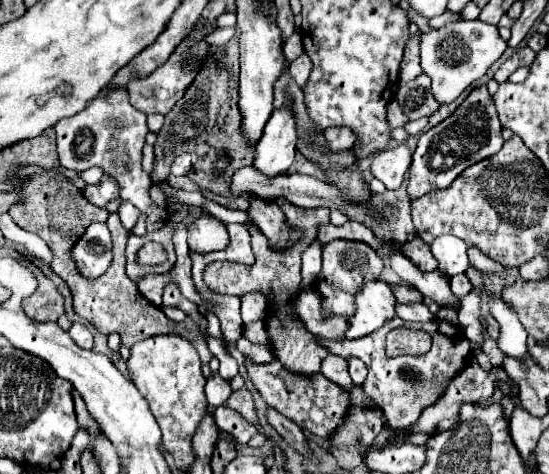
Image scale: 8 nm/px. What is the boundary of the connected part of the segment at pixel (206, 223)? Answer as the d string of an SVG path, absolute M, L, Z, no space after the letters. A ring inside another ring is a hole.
M205 214L201 220L189 224L189 250L191 252L213 252L213 250L223 250L229 242L225 226Z

